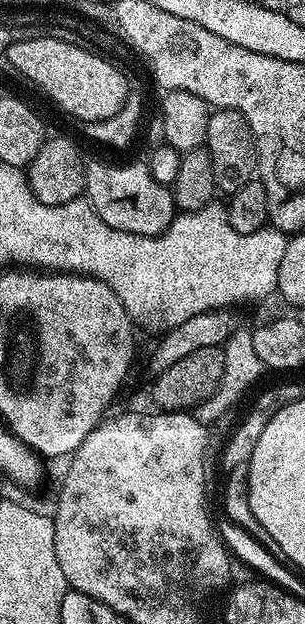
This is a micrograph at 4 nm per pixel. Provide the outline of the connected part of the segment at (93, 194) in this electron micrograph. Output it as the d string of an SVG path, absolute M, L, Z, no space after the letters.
M88 162L85 198L105 225L134 235L159 235L177 214L172 188L157 181L146 162L127 163L124 167Z

